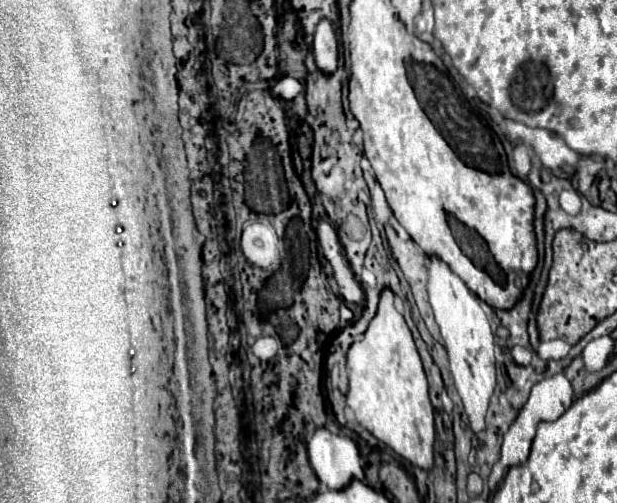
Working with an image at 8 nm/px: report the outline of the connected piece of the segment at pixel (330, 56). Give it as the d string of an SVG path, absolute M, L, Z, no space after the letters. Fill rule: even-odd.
M322 18L314 32L314 58L324 74L332 74L338 64L336 30L328 18Z

